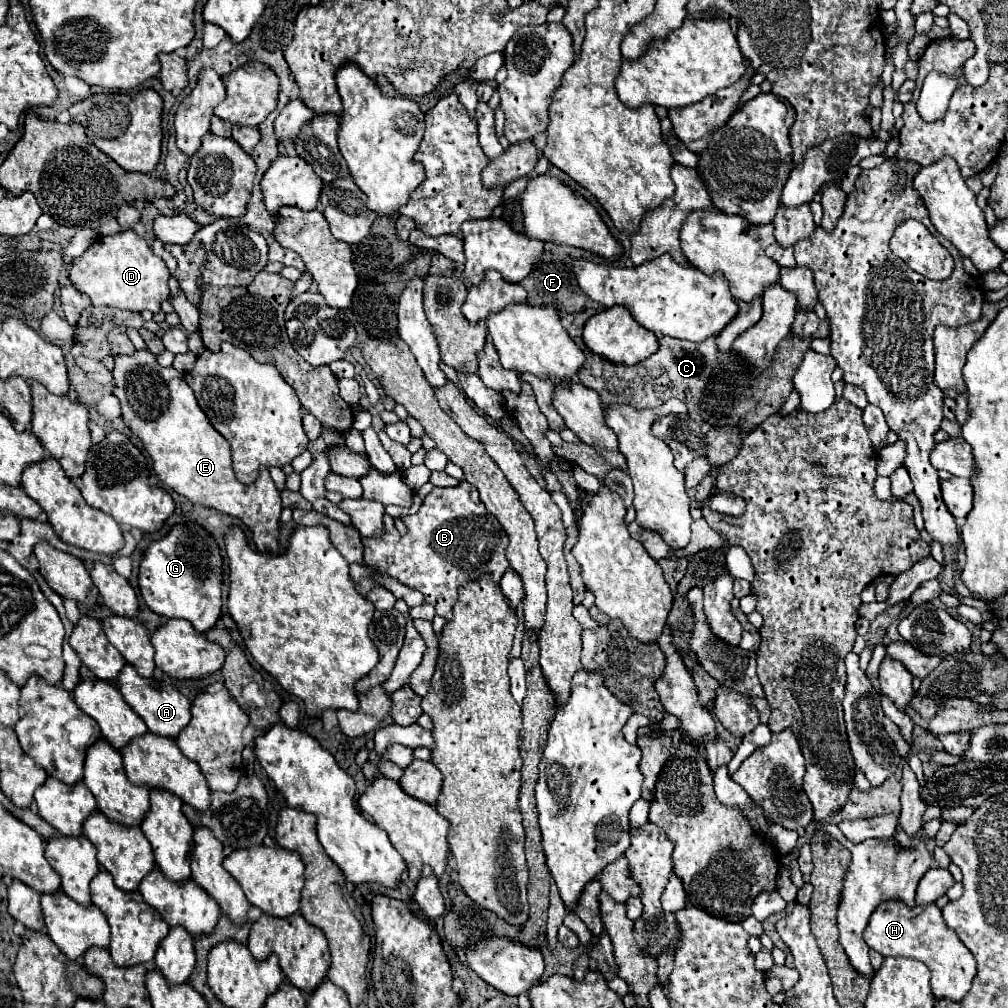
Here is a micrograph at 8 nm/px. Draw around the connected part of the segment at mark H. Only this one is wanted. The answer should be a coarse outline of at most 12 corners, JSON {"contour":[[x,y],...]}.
{"contour":[[880,903],[864,941],[932,971],[936,999],[960,1001],[976,959],[930,903]]}

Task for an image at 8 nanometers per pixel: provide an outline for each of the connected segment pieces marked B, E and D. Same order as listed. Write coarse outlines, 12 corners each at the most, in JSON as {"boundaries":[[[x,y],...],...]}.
{"boundaries":[[[434,487],[364,563],[452,619],[458,587],[510,567],[476,487]],[[116,355],[112,393],[158,479],[280,551],[268,467],[232,471],[184,375]],[[132,229],[70,265],[92,305],[160,311],[166,263]]]}

